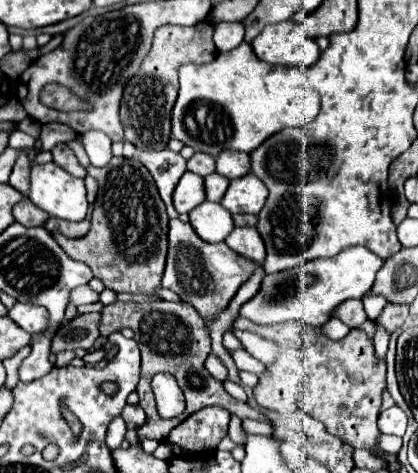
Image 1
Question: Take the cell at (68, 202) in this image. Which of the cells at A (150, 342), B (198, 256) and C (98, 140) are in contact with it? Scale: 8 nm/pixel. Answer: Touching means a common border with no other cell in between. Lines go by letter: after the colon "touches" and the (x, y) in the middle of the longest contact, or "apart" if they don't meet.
A: apart
B: apart
C: apart

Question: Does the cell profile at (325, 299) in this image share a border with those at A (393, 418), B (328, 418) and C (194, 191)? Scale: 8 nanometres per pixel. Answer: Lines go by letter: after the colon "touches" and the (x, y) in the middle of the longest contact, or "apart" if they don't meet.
A: apart
B: touches (278, 322)
C: apart

